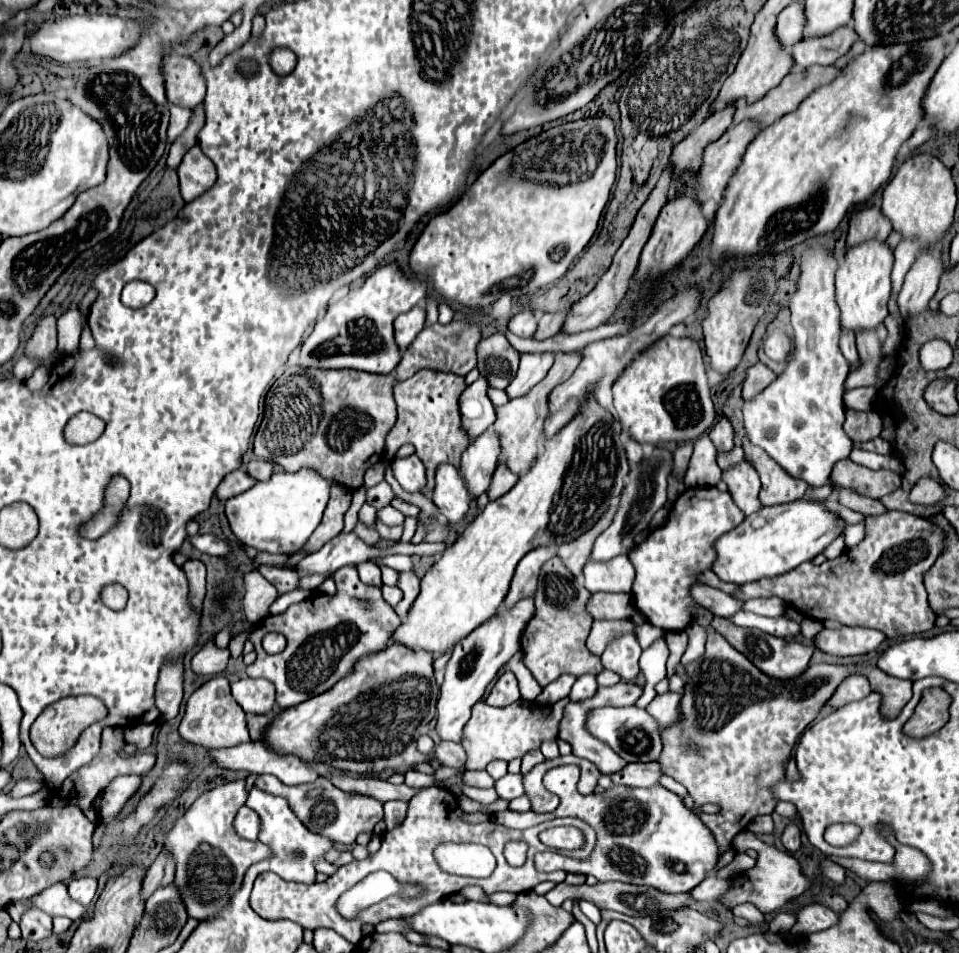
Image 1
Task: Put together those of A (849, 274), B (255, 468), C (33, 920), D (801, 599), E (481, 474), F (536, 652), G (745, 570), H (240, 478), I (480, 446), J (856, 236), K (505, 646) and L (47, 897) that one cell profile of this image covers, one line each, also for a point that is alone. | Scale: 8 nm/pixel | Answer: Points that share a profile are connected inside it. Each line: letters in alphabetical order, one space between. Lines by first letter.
A
B
C
D
E I
F
G
H
J
K
L

